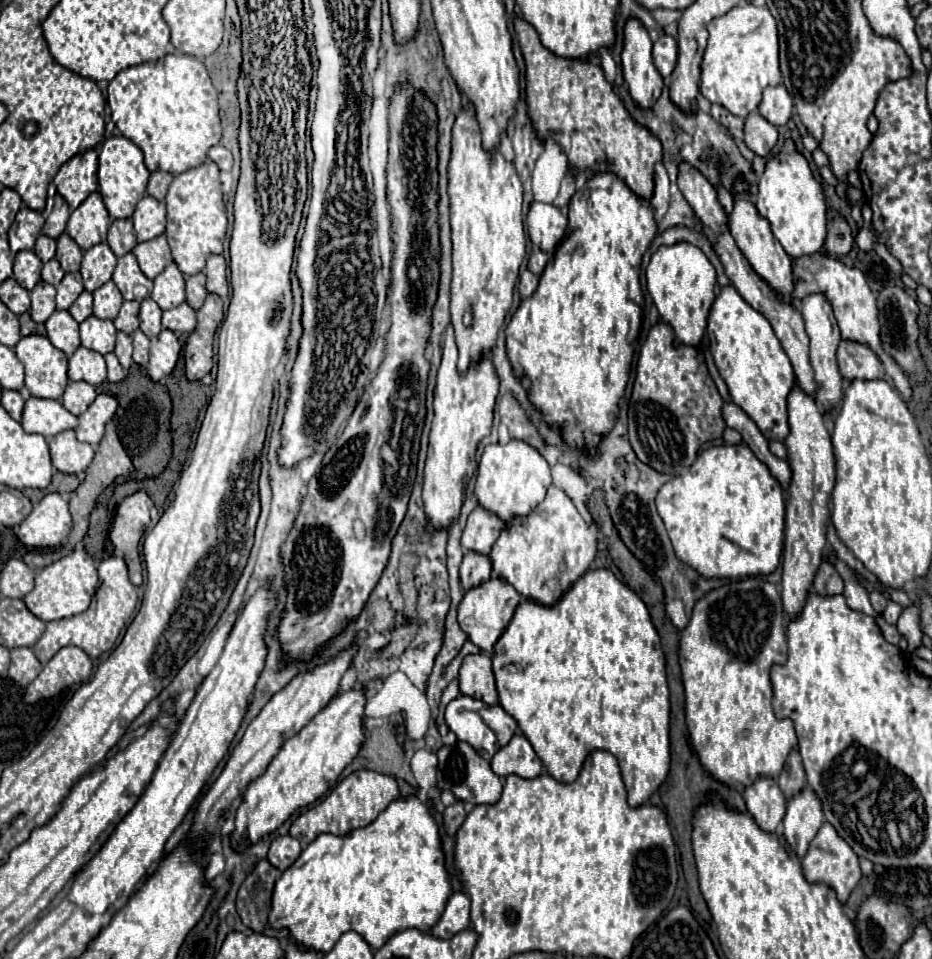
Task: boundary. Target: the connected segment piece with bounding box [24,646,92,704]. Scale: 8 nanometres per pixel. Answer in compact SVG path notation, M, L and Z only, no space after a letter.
M76 646L60 648L54 658L44 666L34 682L28 684L24 702L36 704L38 700L54 698L64 688L86 682L92 674L92 662L84 650Z

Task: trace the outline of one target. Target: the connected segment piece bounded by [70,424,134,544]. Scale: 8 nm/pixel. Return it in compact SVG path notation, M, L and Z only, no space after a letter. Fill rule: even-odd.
M108 424L106 428L106 436L104 440L100 442L98 450L96 450L96 456L92 460L92 464L86 468L86 478L82 480L82 484L70 494L70 514L72 514L72 520L74 520L74 526L72 526L72 532L70 532L70 544L76 544L84 538L86 530L88 530L88 516L92 512L92 508L96 506L96 498L118 478L118 476L126 476L134 470L128 454L124 452L122 444L120 444L120 438L116 434L116 428L112 424Z

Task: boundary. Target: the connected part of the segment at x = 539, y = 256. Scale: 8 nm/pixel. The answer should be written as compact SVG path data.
M534 250L532 256L530 256L530 260L528 260L528 270L530 270L532 274L540 276L540 274L544 272L546 262L548 262L548 256L546 256L542 250Z

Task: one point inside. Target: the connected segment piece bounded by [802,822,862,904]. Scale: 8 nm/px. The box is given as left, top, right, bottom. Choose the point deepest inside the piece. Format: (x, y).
(830, 861)

